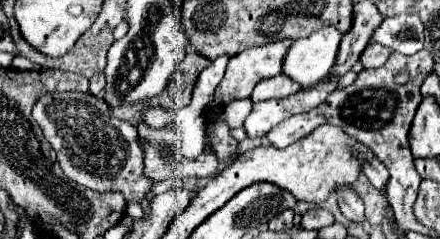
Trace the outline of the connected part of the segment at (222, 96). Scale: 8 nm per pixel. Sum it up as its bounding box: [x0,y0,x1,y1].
[215,41,293,105]

